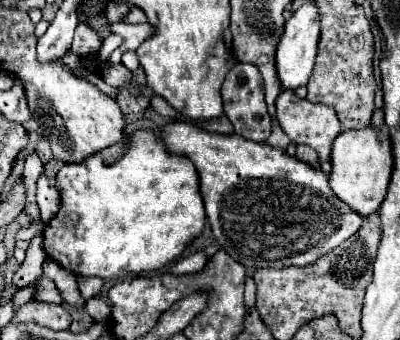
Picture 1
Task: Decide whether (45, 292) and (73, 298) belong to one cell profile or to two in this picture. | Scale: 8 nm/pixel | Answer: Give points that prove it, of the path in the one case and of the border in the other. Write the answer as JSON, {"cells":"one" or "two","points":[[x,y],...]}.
{"cells":"two","points":[[43,276],[49,277],[56,284],[56,287],[58,288],[60,295],[62,296],[63,304]]}

